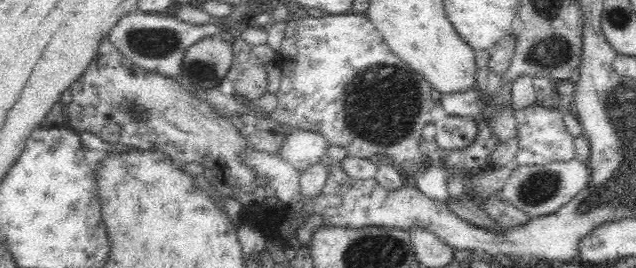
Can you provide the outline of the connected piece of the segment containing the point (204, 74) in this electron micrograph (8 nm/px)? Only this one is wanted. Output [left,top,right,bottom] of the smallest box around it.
[179,36,232,89]

